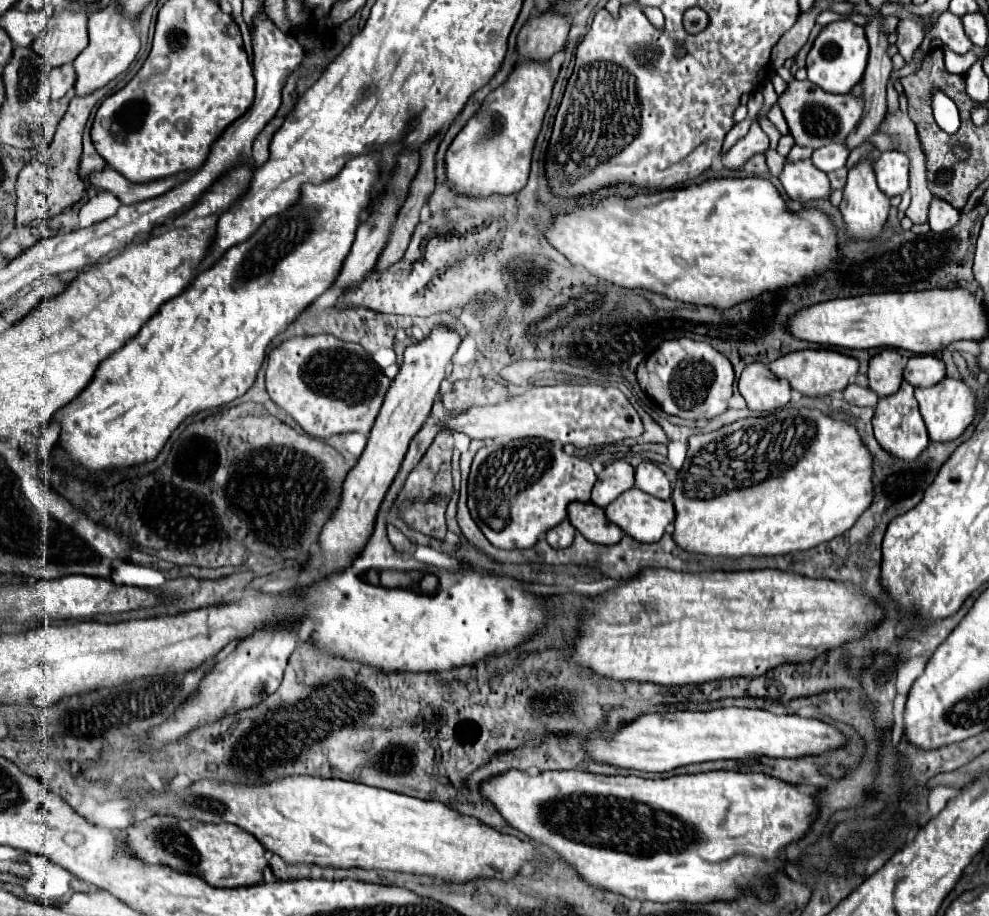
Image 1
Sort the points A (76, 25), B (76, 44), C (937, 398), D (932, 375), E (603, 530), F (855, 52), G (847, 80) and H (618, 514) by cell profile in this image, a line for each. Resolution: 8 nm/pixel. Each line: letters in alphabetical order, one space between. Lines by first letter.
A B
C
D
E
F G
H

